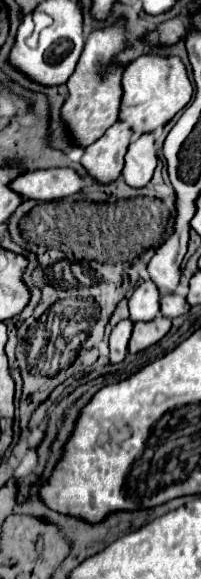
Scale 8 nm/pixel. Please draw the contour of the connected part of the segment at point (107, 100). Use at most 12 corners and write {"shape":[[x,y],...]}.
{"shape":[[122,22],[92,32],[60,110],[74,146],[118,120]]}

